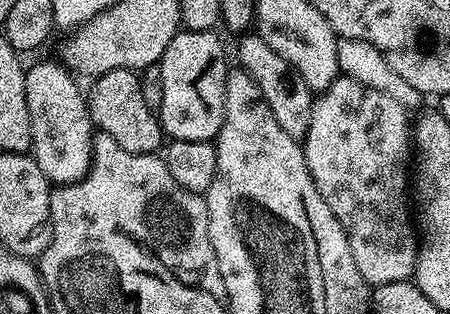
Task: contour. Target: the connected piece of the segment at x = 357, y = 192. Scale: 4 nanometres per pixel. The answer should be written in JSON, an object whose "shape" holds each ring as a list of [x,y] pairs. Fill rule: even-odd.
{"shape":[[[345,75],[337,76],[337,79],[328,86],[327,90],[319,92],[315,96],[310,113],[310,129],[306,129],[306,137],[302,140],[302,146],[306,165],[310,169],[310,177],[318,189],[318,193],[322,193],[322,201],[326,201],[326,205],[330,205],[330,213],[334,213],[334,217],[342,225],[348,238],[350,253],[354,257],[354,265],[358,265],[358,273],[362,273],[365,283],[381,287],[387,283],[409,282],[416,273],[416,253],[418,250],[418,231],[414,226],[413,212],[410,210],[410,164],[414,159],[414,127],[410,122],[409,108],[403,107],[401,103],[394,101],[394,97],[388,97],[386,93],[369,89]]]}

